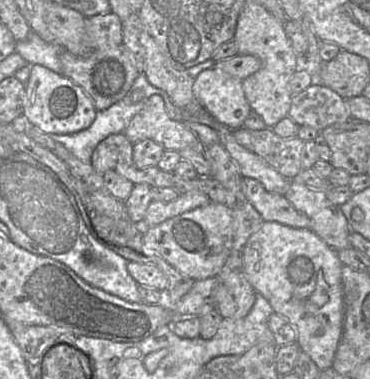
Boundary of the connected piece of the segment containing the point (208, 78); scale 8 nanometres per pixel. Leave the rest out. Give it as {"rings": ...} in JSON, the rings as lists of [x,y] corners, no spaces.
{"rings":[[[213,69],[201,71],[195,78],[193,93],[203,108],[223,126],[235,130],[242,126],[251,113],[251,107],[244,94],[242,81]]]}

